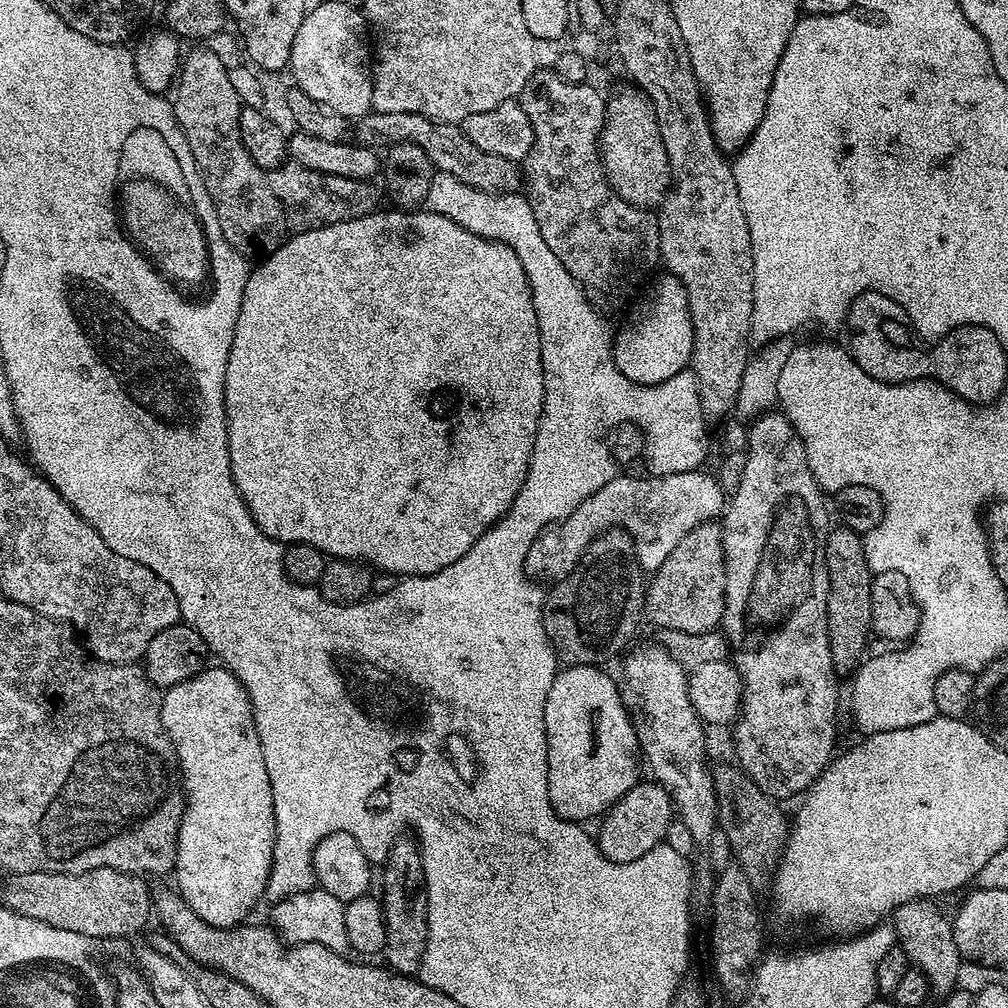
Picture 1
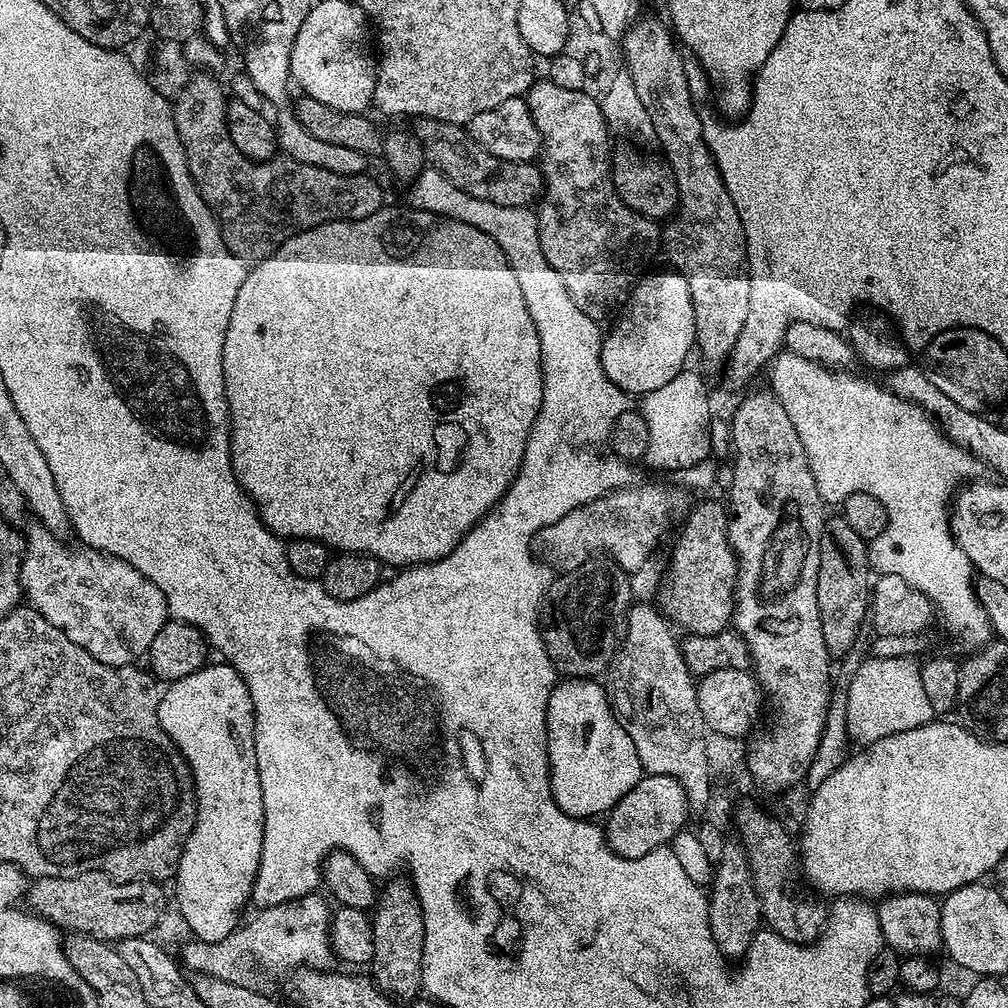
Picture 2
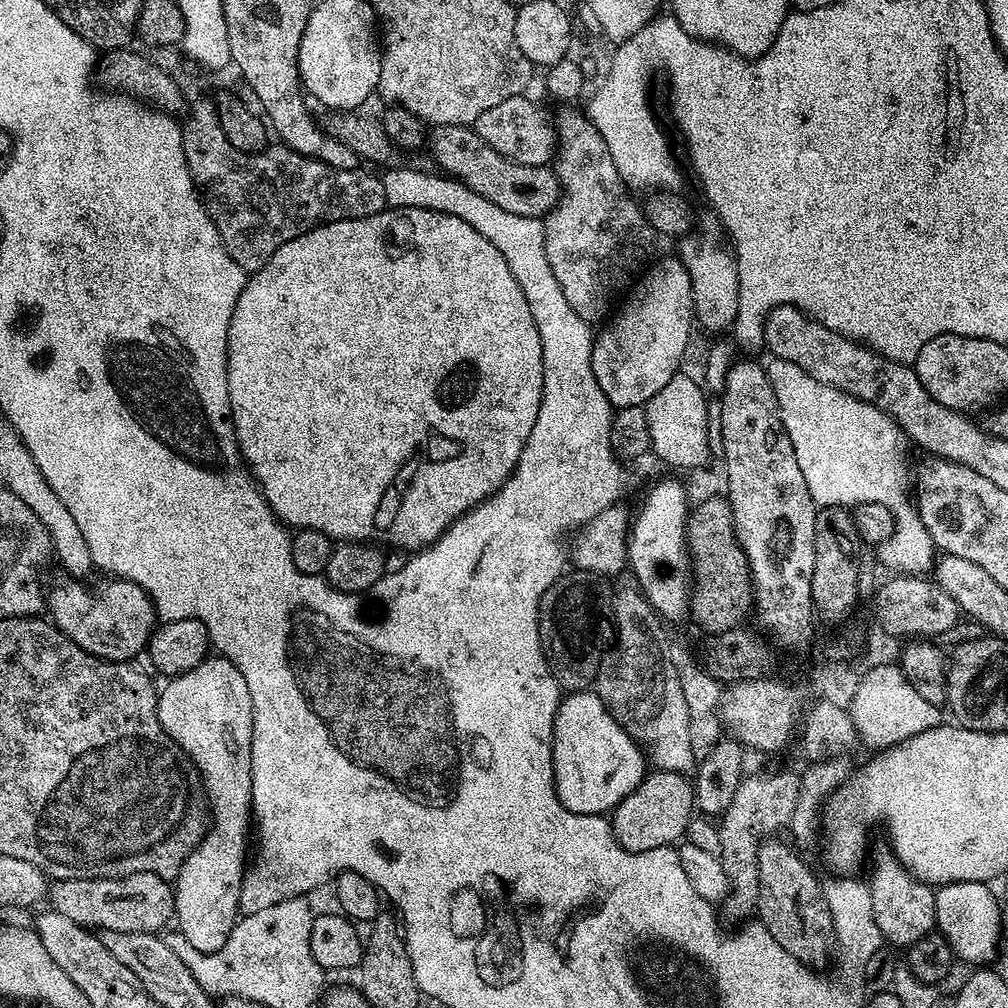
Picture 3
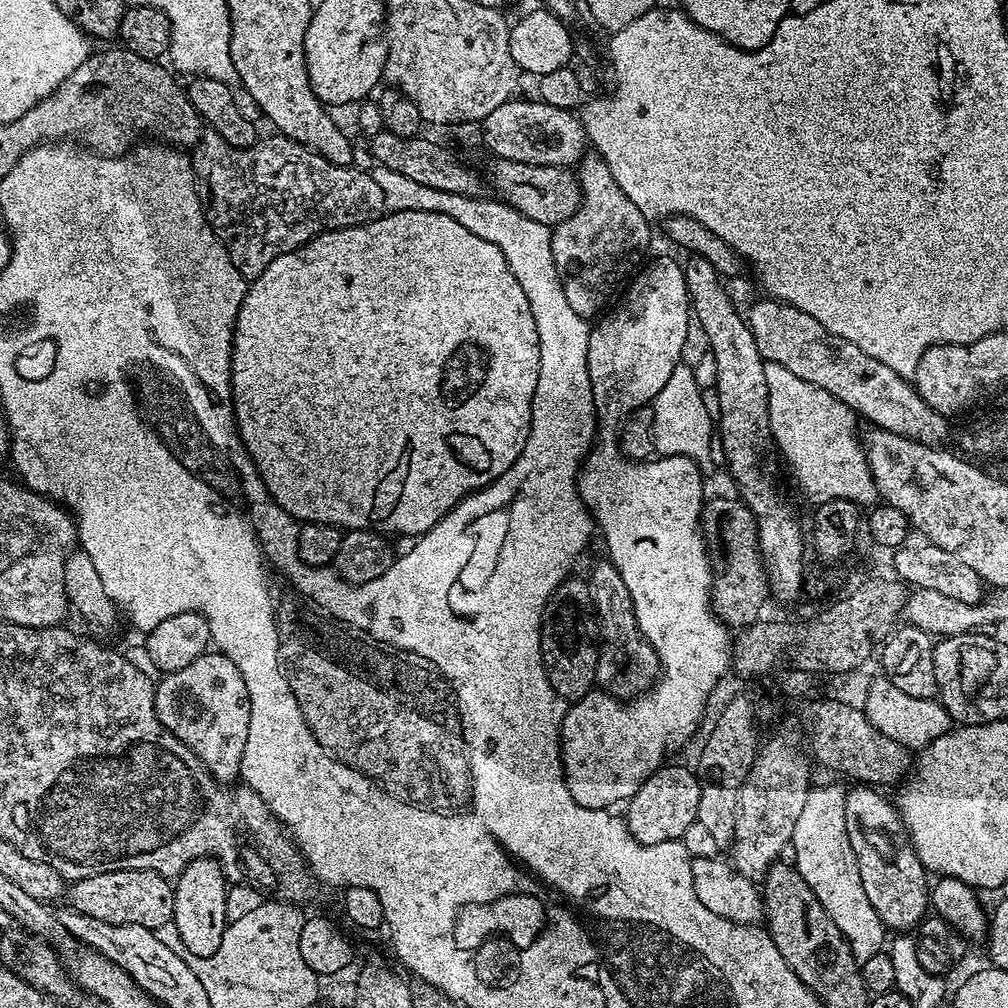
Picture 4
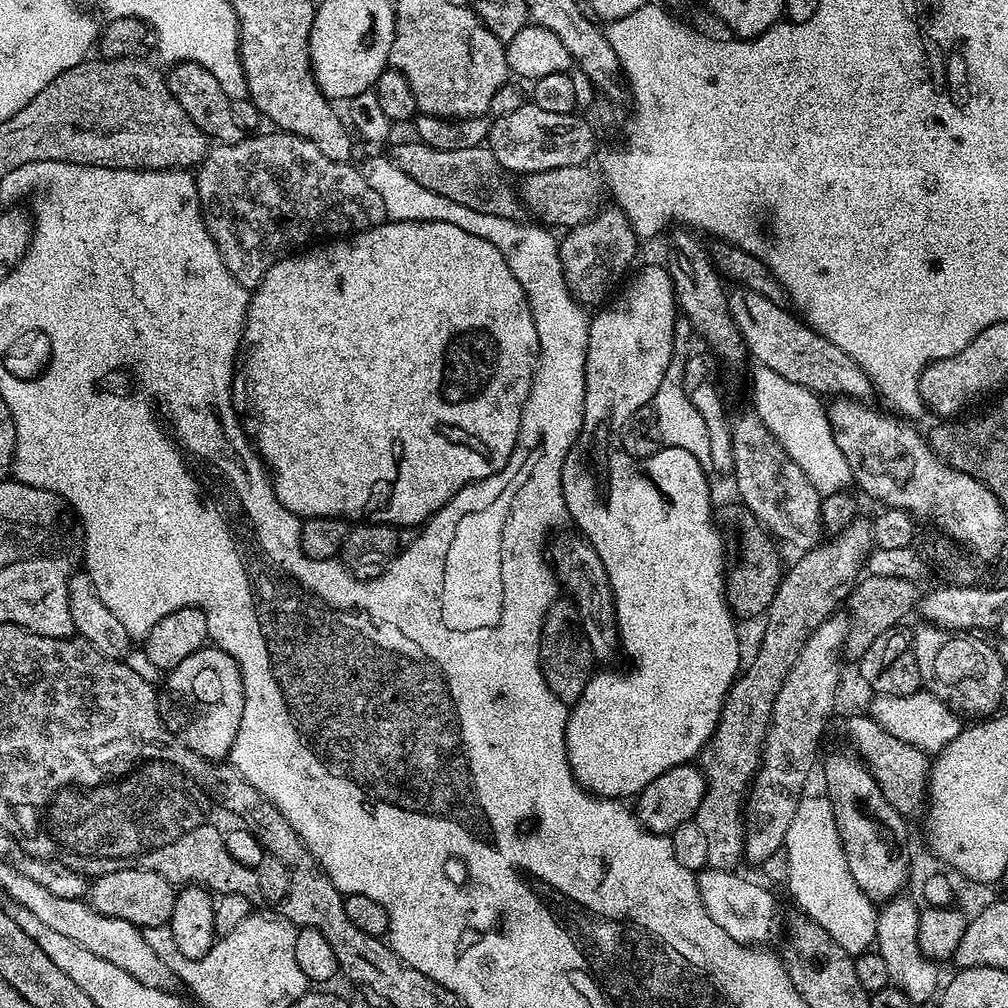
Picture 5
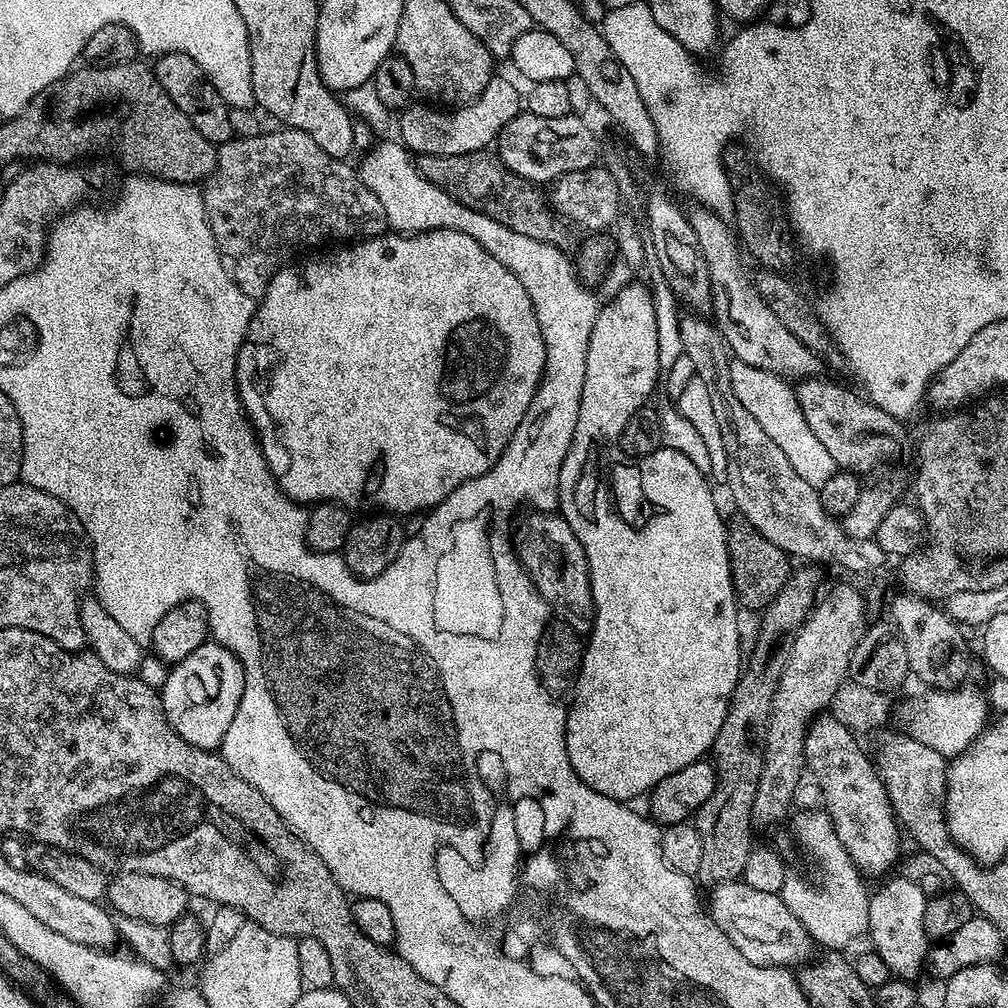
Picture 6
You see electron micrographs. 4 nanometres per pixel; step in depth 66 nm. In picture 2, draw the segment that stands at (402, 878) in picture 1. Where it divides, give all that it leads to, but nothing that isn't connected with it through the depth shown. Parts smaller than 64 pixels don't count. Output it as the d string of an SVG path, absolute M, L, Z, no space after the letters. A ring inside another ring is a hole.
M392 878L387 881L388 884L379 889L377 898L376 898L376 906L371 909L370 915L372 918L372 937L374 938L374 954L372 955L372 962L370 965L370 976L374 981L377 988L380 989L381 992L387 992L389 996L401 1001L407 1002L413 997L417 995L421 991L422 985L420 979L422 978L422 944L424 943L424 918L420 911L420 900L416 897L416 893L412 887L411 879L404 878L404 880L396 880L400 878Z

